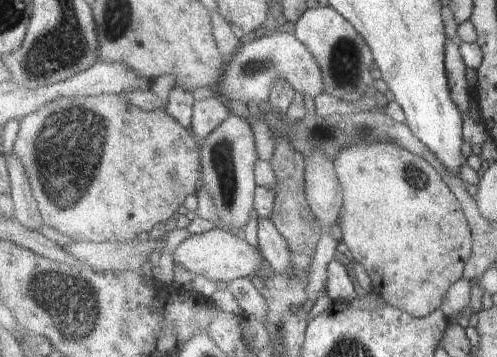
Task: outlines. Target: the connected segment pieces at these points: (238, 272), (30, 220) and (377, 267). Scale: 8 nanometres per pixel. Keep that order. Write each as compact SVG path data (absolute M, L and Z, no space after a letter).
M218 225L216 229L201 235L191 235L175 251L174 262L194 275L214 282L230 284L242 277L260 274L262 253L243 239L240 232Z
M13 152L4 157L10 174L11 196L15 202L15 219L19 220L25 228L39 231L39 228L44 225L43 218L41 218L39 208L37 208L37 200L33 198L31 184L27 180L27 172L25 172L25 168L21 166L19 158Z
M365 136L355 146L339 152L334 162L341 186L343 209L338 225L355 262L363 265L373 278L375 292L387 305L399 308L416 318L426 318L440 310L453 284L464 279L473 249L472 228L465 208L433 166L397 140L379 140Z

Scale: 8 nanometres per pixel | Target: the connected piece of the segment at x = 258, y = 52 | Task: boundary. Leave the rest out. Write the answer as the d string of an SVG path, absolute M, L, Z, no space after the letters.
M287 32L270 33L263 38L257 37L241 46L241 50L230 61L223 78L223 86L218 90L223 98L241 103L254 102L257 106L268 105L273 80L283 76L296 93L308 94L312 99L325 93L325 78L317 58L300 42L295 35Z

